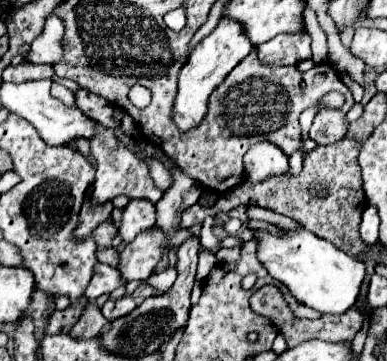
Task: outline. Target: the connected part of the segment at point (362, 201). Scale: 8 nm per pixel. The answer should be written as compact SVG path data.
M348 132L342 142L334 142L328 146L318 146L308 152L304 158L304 170L300 176L284 174L284 176L272 176L266 182L248 184L248 181L234 186L223 193L214 208L201 206L196 203L182 214L182 226L192 228L194 224L202 224L206 216L212 216L216 212L230 212L232 208L240 204L260 204L262 208L270 208L278 214L290 216L298 220L306 230L312 234L330 240L340 250L344 248L348 254L352 254L356 260L368 250L368 244L364 244L358 236L358 224L362 210L368 206L366 196L362 190L362 178L360 178L360 166L356 162L356 154L360 154L360 138L352 132Z

